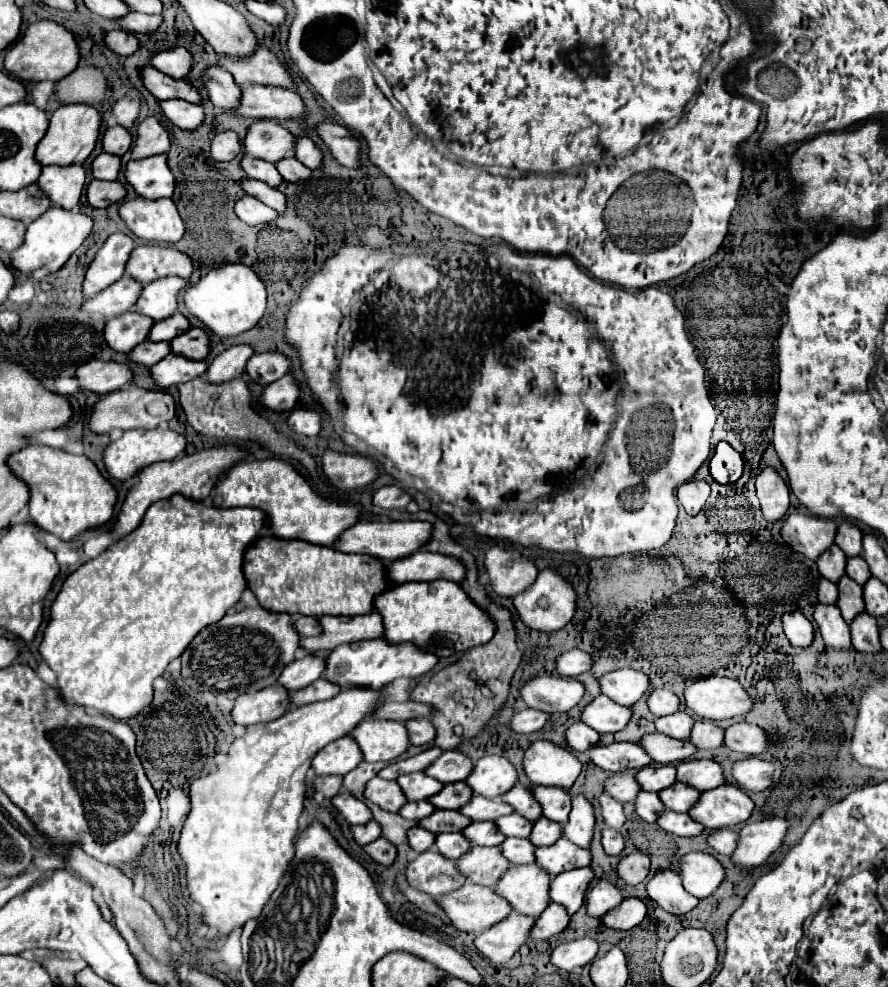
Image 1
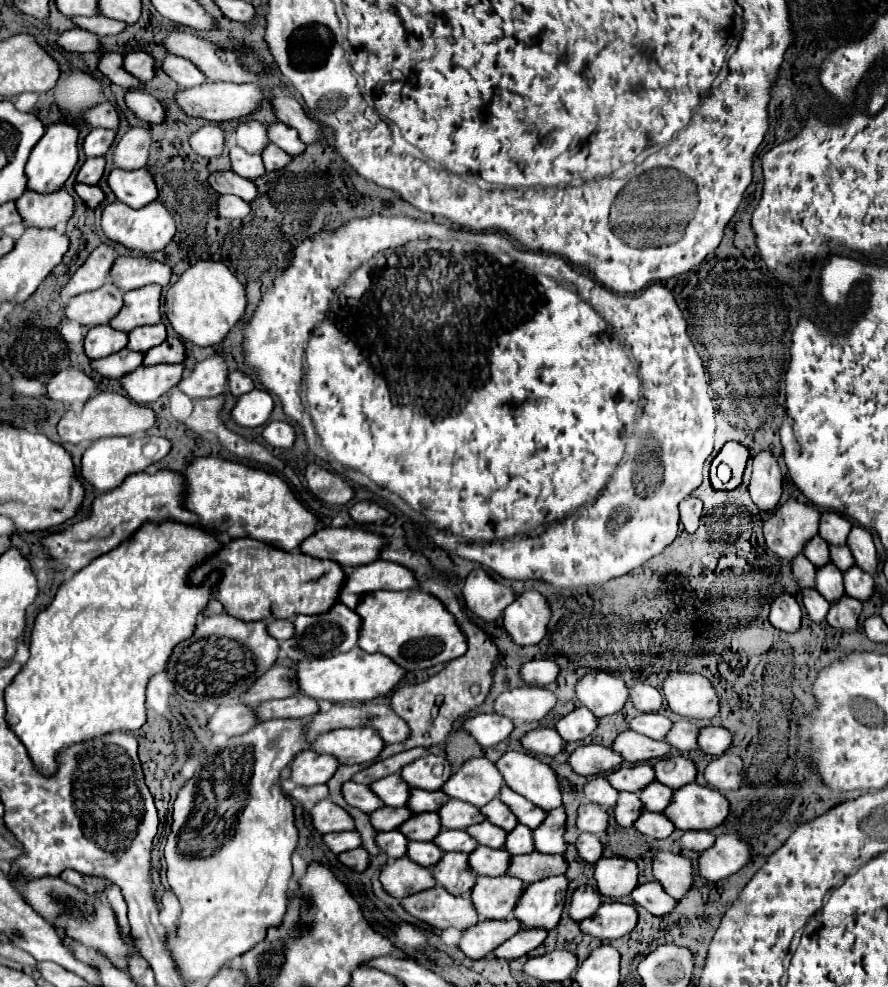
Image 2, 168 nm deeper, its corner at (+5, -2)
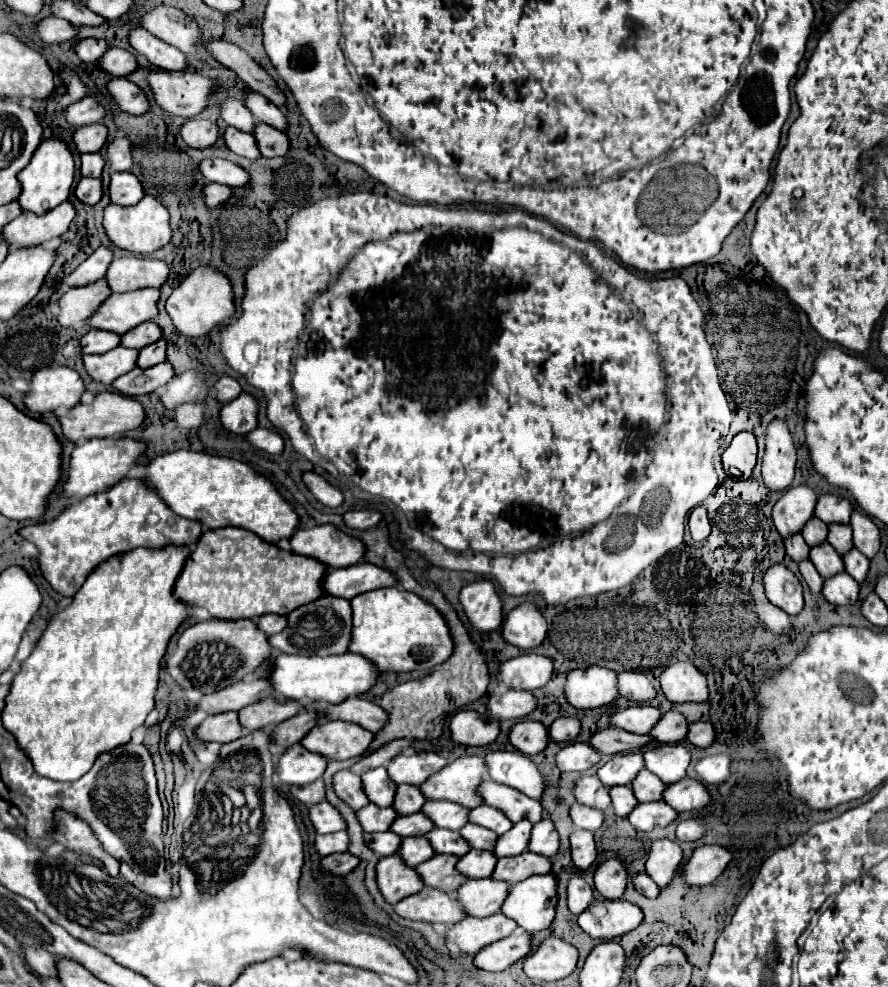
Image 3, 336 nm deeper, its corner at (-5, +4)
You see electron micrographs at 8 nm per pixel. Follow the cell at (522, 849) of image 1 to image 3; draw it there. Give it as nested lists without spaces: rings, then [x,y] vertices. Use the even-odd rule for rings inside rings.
[[[470,850],[466,856],[462,856],[456,864],[458,872],[462,872],[462,876],[466,878],[490,878],[494,864],[496,864],[496,856],[492,852],[484,852],[484,850]]]

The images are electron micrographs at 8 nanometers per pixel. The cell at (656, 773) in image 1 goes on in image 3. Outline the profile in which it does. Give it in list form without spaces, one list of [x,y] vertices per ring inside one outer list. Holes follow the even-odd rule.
[[[628,752],[612,756],[602,768],[598,768],[596,776],[606,786],[628,786],[642,768],[644,768],[642,754]]]

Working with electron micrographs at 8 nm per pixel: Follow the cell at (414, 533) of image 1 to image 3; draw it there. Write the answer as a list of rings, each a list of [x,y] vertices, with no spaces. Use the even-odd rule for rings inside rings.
[[[332,524],[298,528],[290,538],[290,548],[296,554],[304,554],[322,562],[328,568],[346,568],[362,560],[364,544]]]

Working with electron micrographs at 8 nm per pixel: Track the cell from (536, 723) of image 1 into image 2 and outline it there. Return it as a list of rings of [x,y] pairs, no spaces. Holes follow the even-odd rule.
[[[478,714],[464,722],[464,730],[474,736],[482,748],[490,748],[512,734],[514,722],[510,718],[500,718],[498,714]]]

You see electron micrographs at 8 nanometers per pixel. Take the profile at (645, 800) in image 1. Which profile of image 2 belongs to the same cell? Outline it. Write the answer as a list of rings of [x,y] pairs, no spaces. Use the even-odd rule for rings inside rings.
[[[620,792],[618,796],[618,804],[614,808],[616,814],[616,822],[620,826],[634,826],[636,818],[642,814],[644,804],[638,800],[638,794],[628,794],[628,792]]]

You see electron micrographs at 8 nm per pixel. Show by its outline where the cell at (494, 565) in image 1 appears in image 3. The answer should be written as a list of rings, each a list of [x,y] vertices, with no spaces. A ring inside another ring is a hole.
[[[478,580],[462,588],[460,604],[468,622],[482,634],[502,624],[502,602],[490,580]]]

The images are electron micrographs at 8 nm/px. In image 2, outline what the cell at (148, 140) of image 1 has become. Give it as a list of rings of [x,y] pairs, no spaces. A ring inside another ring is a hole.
[[[132,126],[114,148],[114,166],[124,170],[136,170],[146,166],[150,144],[152,144],[150,130],[144,126]]]

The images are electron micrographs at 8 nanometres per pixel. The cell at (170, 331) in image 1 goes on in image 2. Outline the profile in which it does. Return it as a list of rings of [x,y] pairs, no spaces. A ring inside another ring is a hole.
[[[156,324],[156,326],[142,326],[132,330],[132,334],[128,334],[128,346],[130,350],[136,352],[148,352],[150,348],[158,346],[160,342],[166,340],[166,326],[164,324]]]

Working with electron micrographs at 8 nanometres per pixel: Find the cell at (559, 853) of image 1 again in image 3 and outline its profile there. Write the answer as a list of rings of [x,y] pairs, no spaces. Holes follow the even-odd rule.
[[[522,852],[518,856],[500,858],[494,872],[492,872],[492,878],[504,880],[508,884],[516,884],[516,882],[522,882],[530,876],[548,874],[550,868],[552,868],[550,858],[540,856],[540,854],[532,854],[532,852]]]

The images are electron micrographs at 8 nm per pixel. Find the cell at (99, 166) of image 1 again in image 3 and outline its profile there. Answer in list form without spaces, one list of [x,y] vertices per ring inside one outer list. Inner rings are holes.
[[[82,154],[80,156],[80,174],[90,178],[100,178],[104,168],[104,158],[100,154]]]

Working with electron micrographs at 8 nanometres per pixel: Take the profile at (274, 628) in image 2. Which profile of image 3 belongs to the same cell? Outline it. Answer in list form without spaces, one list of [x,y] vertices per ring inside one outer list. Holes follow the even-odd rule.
[[[266,614],[262,618],[258,618],[258,628],[266,634],[278,634],[286,628],[286,616],[278,616],[278,614]]]

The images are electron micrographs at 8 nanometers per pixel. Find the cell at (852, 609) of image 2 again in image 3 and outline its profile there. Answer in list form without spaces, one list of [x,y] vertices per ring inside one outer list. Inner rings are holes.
[[[840,572],[840,574],[826,578],[824,586],[822,586],[824,598],[836,606],[854,604],[858,600],[858,590],[860,590],[858,582],[850,580],[850,576],[846,576],[846,572]]]

